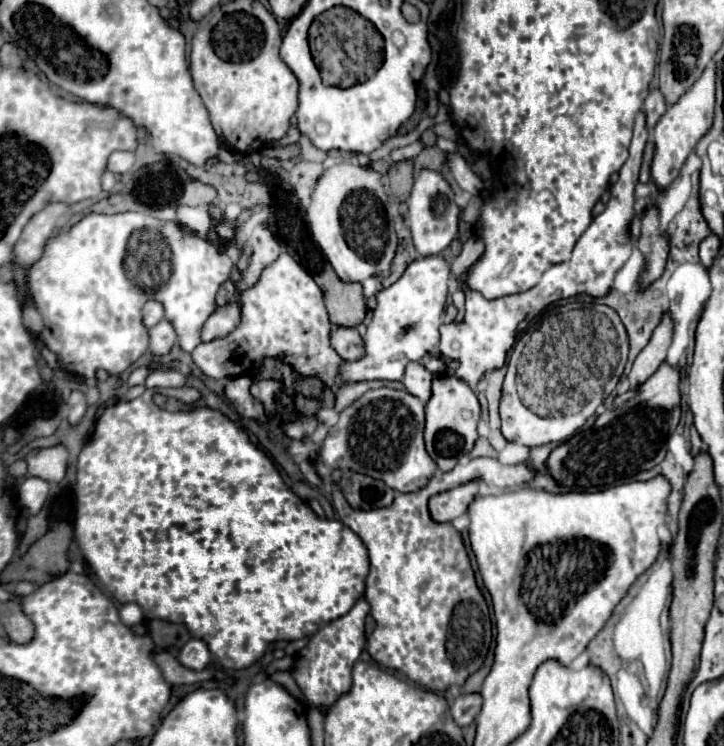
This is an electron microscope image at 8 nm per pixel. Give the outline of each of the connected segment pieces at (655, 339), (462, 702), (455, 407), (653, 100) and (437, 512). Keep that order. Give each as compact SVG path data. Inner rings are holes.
M665 313L659 327L653 331L649 345L637 355L637 359L633 363L633 369L629 373L631 389L645 383L657 371L657 367L665 361L671 341L673 341L673 321L671 321L669 313Z
M459 695L451 705L451 717L459 727L467 727L475 715L481 711L481 697L479 695Z
M451 373L437 375L433 379L433 395L425 405L425 445L439 471L451 471L459 457L473 449L477 439L477 419L479 401L469 385Z
M659 89L649 91L649 95L645 99L645 105L643 105L643 111L647 113L647 127L649 129L655 127L655 123L659 121L659 117L663 115L665 109L667 109L667 103L663 99L663 93Z
M469 481L451 491L433 495L429 499L431 517L439 523L445 523L445 521L453 521L455 517L463 515L467 507L471 505L471 499L475 499L477 489L479 489L479 481Z

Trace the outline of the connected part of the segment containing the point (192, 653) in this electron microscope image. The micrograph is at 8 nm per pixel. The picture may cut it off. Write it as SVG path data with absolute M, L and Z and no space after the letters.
M189 639L179 651L179 661L189 669L201 671L211 663L211 651L203 639Z

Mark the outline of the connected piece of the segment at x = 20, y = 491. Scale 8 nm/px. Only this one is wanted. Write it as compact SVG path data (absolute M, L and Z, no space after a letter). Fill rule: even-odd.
M25 477L23 483L17 485L17 499L23 509L27 509L31 515L37 515L47 499L49 483L39 477Z

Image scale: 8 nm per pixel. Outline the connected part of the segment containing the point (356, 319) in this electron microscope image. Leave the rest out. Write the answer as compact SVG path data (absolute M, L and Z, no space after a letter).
M333 267L323 269L315 277L315 281L323 289L325 307L327 307L331 323L343 325L343 327L355 327L363 321L367 307L365 307L361 283L341 281L335 275Z

